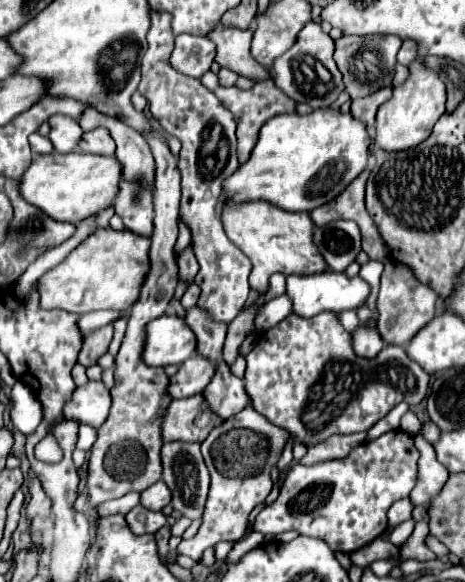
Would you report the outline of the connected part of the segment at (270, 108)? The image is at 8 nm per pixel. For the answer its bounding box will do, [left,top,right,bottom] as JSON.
[202,71,294,165]

